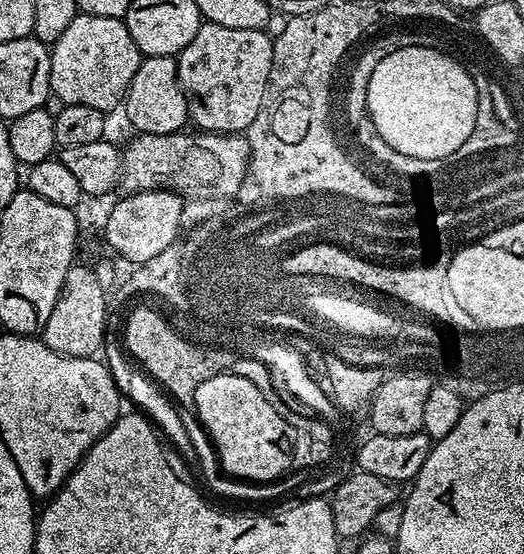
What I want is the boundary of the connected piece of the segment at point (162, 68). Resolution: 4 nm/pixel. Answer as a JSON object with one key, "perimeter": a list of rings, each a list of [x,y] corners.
{"perimeter":[[[154,56],[145,57],[138,72],[134,72],[134,80],[130,80],[122,111],[124,110],[129,124],[133,126],[133,131],[141,134],[174,134],[183,131],[189,125],[188,104],[189,100],[178,80],[176,58]]]}

